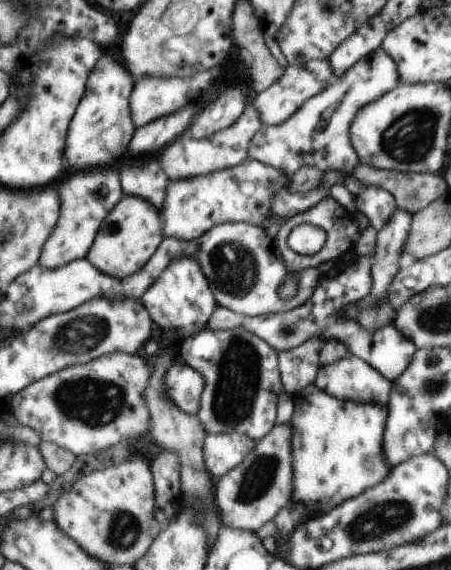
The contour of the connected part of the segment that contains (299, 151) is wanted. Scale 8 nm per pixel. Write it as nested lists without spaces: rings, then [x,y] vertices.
[[[378,48],[357,62],[356,66],[349,67],[341,77],[334,78],[320,94],[306,101],[286,122],[277,126],[262,124],[249,139],[248,159],[283,170],[289,177],[303,165],[315,167],[323,173],[333,169],[343,173],[343,177],[351,175],[351,171],[360,163],[349,140],[348,131],[352,120],[361,107],[388,94],[399,83],[399,69],[395,61]]]

